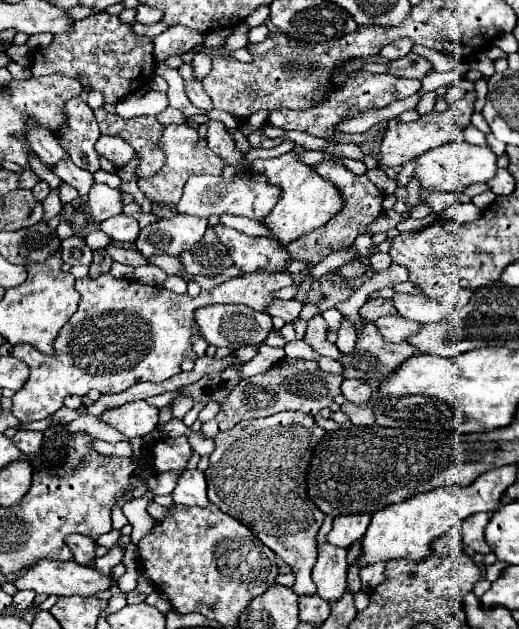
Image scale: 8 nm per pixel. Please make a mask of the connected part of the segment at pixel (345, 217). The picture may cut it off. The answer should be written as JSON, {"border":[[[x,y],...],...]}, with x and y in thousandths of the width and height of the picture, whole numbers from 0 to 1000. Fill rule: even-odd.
{"border":[[[624,256],[624,259],[609,262],[609,272],[624,285],[640,288],[659,304],[659,313],[667,323],[663,323],[663,332],[651,342],[644,342],[636,348],[636,355],[628,355],[628,361],[605,364],[605,367],[597,367],[597,374],[586,374],[586,380],[574,380],[574,383],[551,390],[551,396],[563,402],[563,412],[590,415],[597,421],[617,418],[640,399],[651,399],[651,396],[678,390],[682,380],[694,374],[694,367],[701,367],[705,358],[717,355],[736,339],[736,316],[740,316],[740,307],[732,300],[724,300],[705,278],[682,278],[663,262],[651,262],[644,256]]]}

